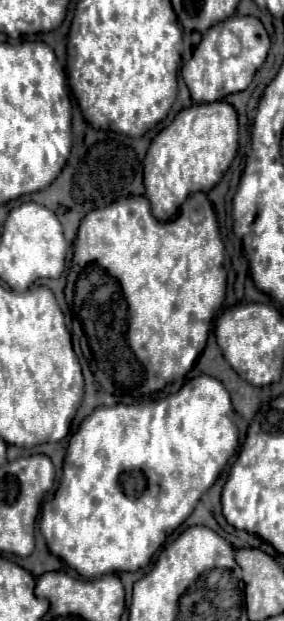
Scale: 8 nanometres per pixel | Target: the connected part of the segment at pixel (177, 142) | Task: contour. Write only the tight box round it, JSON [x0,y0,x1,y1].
[144,101,238,221]

